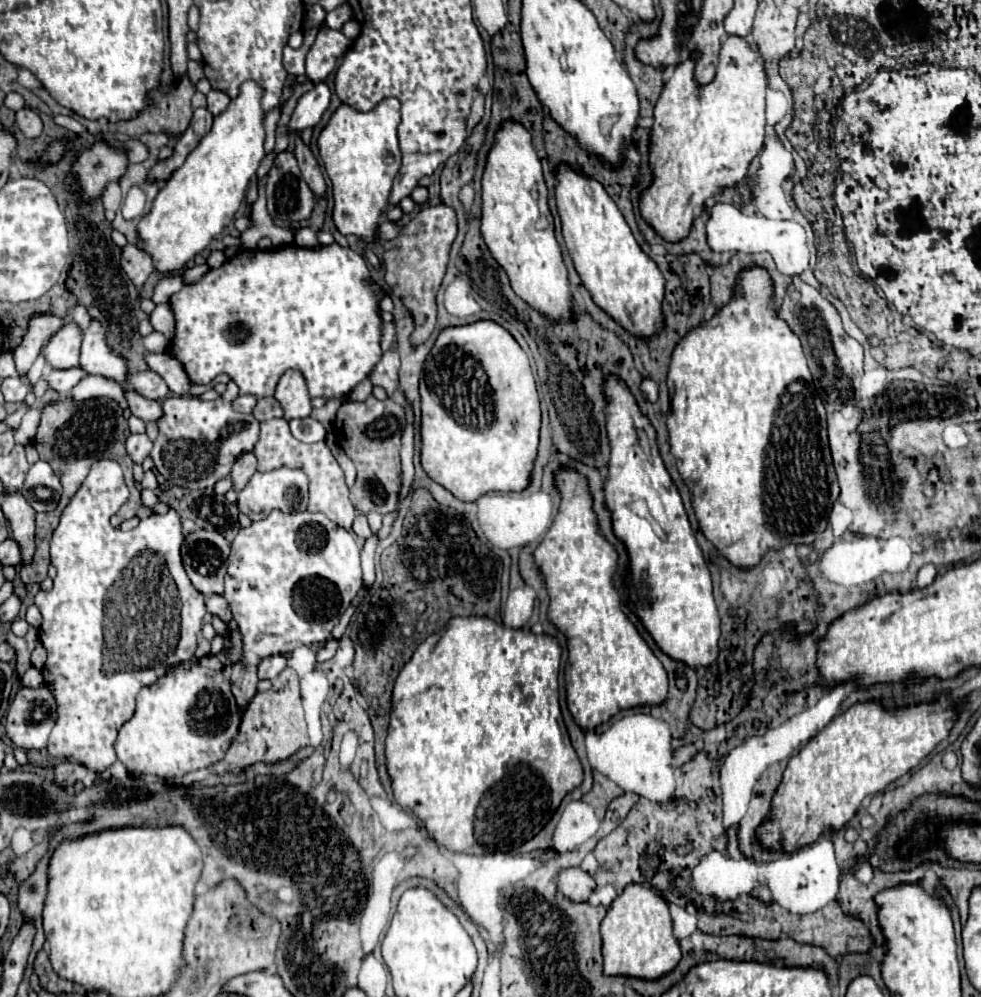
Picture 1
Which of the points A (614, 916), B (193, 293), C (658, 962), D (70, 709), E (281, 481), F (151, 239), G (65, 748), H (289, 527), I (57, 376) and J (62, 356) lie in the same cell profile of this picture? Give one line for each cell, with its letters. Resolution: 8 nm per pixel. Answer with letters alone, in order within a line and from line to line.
A C
B
D G
E
F
H
I
J

